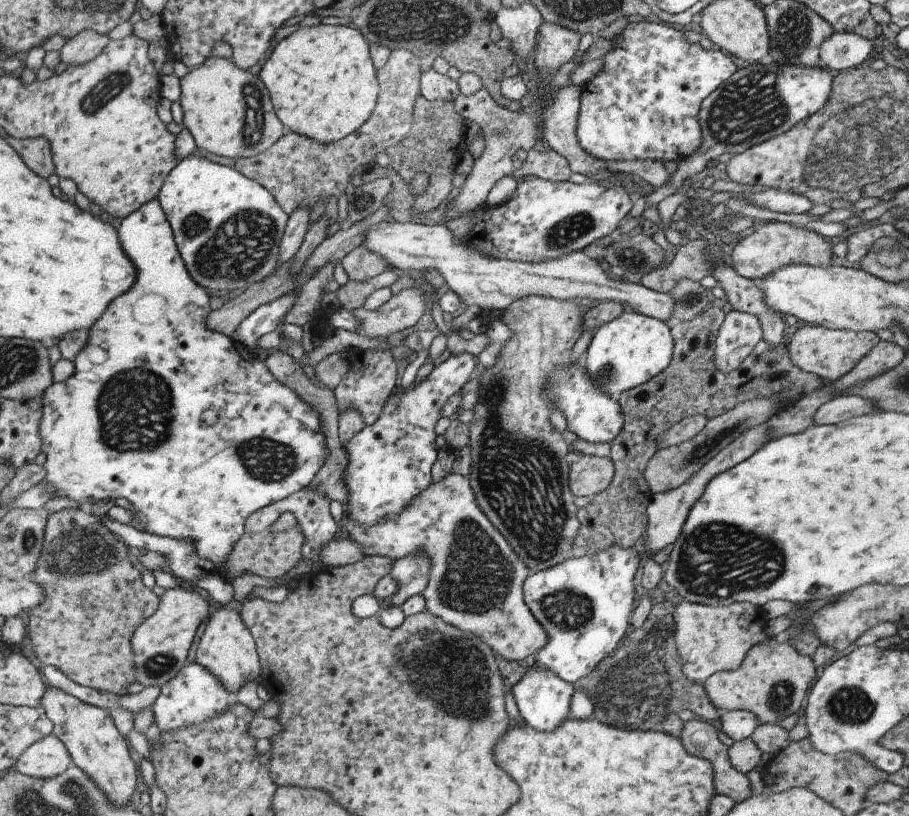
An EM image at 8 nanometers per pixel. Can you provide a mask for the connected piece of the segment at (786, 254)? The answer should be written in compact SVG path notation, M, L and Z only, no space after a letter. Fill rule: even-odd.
M779 222L764 224L756 230L751 230L751 234L743 236L731 251L728 263L739 276L753 282L773 274L781 266L791 264L829 266L835 262L832 247L825 242L824 237L803 226Z

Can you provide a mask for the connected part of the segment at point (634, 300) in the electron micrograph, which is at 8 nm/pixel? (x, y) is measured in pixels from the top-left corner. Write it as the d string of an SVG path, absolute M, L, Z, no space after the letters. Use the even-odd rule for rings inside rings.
M381 222L379 225L371 227L365 235L363 245L371 252L383 257L391 267L395 267L403 273L418 273L423 269L437 269L443 273L450 289L458 295L459 300L463 300L463 308L461 312L465 312L469 306L480 307L481 310L495 306L495 308L505 309L508 305L517 300L517 298L525 298L525 296L549 296L555 300L598 300L617 302L621 306L627 306L627 310L637 312L642 315L647 315L651 318L667 323L671 312L673 312L673 298L667 293L655 292L645 288L639 283L630 283L623 281L613 281L607 278L607 274L599 267L599 263L589 256L585 256L583 252L577 251L567 256L561 256L557 260L543 260L539 263L523 263L519 261L501 260L501 258L489 258L484 256L468 246L468 242L457 239L457 244L454 240L457 239L445 225L423 225L416 223L404 222Z

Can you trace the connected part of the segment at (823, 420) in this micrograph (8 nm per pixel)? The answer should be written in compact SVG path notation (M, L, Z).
M845 395L841 397L835 397L824 405L821 405L814 413L814 424L830 425L840 423L842 420L847 420L849 417L868 415L873 412L881 411L876 410L876 404L874 400L860 397L859 395Z

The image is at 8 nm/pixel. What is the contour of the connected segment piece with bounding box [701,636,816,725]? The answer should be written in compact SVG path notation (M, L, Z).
M782 637L769 638L763 643L758 643L748 650L742 663L732 671L713 673L704 680L702 687L707 698L715 709L722 711L742 710L751 713L759 725L777 725L779 720L795 714L808 693L811 680L815 678L815 666L809 657L801 656L791 644L782 641Z

